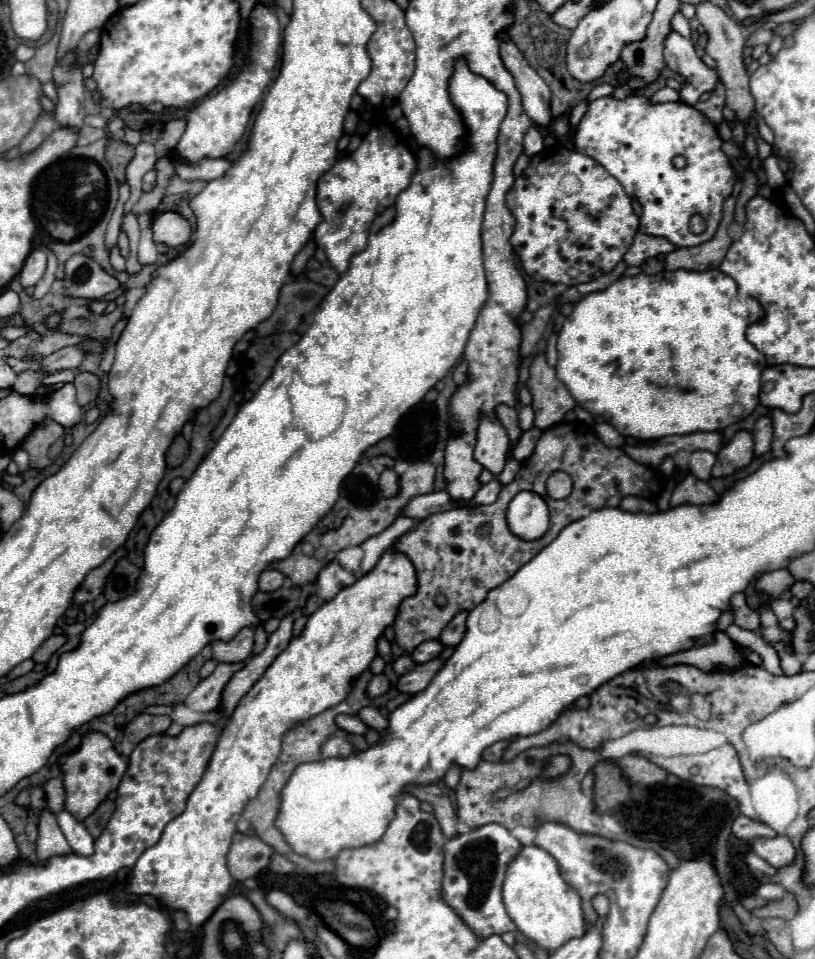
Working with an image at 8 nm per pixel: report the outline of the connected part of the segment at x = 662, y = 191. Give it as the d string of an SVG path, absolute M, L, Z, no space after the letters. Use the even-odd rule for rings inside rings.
M630 95L626 99L616 97L602 97L596 101L590 101L588 111L584 113L582 121L576 127L576 133L572 137L574 149L578 153L584 153L592 159L596 159L600 165L608 169L624 187L624 191L632 197L636 197L642 205L642 217L640 217L640 231L652 237L664 237L676 247L694 247L710 241L720 225L722 219L722 203L732 195L736 175L732 169L730 159L724 155L722 139L716 131L716 127L710 123L710 119L694 109L692 105L686 105L682 101L676 103L652 103L644 95ZM676 155L686 157L684 169L674 169L672 159ZM692 215L702 215L708 223L708 229L702 235L694 235L688 229L688 221Z

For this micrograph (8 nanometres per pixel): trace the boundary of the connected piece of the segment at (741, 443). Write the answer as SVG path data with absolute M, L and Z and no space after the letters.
M738 431L720 451L712 469L714 477L724 477L740 467L746 467L754 457L754 439L748 431Z

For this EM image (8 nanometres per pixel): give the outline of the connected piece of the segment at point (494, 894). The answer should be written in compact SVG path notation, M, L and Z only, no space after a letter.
M492 823L462 833L454 839L448 839L448 843L444 845L446 861L444 861L442 897L480 937L502 935L506 931L516 929L514 921L508 917L506 907L502 903L502 883L506 877L506 867L510 859L520 851L520 847L522 847L520 841L512 837L508 829Z

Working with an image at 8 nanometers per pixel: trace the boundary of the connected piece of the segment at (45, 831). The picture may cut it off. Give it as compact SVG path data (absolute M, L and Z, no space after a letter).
M46 809L40 815L40 825L38 825L38 841L36 841L36 851L40 855L40 861L46 861L48 857L54 855L64 855L70 853L70 845L64 839L56 817Z

